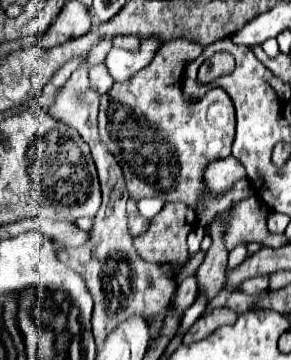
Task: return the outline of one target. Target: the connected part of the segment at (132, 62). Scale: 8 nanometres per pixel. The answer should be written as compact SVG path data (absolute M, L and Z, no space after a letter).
M149 37L149 39L141 39L141 47L135 51L111 49L105 59L109 73L113 75L115 81L129 79L131 75L135 75L137 71L141 71L143 67L147 67L153 61L153 57L161 45L163 45L163 39Z

